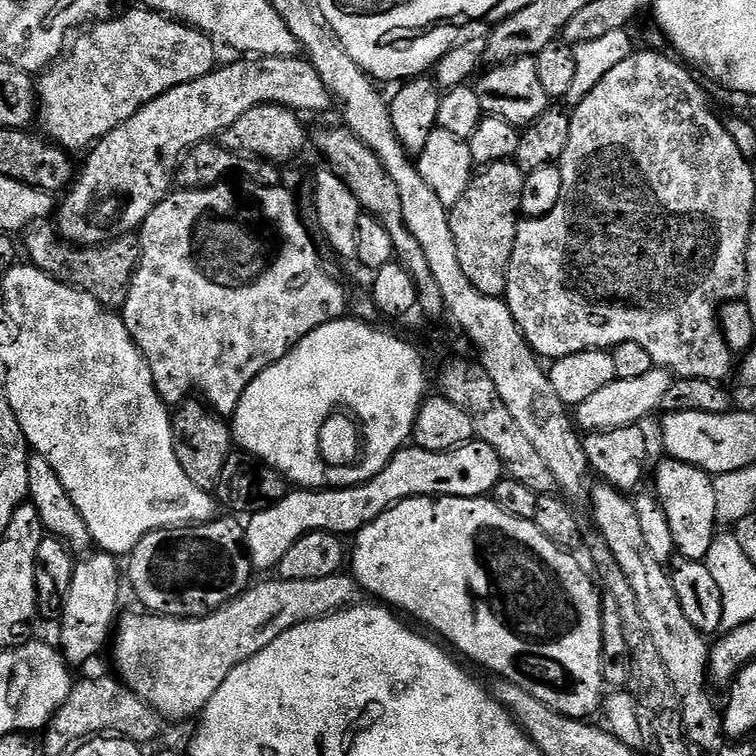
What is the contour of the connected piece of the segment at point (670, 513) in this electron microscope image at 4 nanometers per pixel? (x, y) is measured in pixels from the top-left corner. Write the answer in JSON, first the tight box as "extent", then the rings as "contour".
{"extent":[654,458,716,561],"contour":[[[664,458],[656,468],[654,495],[674,534],[676,552],[687,560],[707,561],[709,548],[716,535],[713,477],[681,460]]]}

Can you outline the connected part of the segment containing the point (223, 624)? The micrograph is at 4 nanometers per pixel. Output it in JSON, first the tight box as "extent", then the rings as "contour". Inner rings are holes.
{"extent":[110,570,362,721],"contour":[[[341,570],[330,578],[309,578],[307,582],[273,578],[264,580],[261,584],[253,583],[247,592],[208,616],[139,616],[136,612],[130,613],[129,616],[121,615],[110,644],[112,660],[116,663],[115,675],[139,700],[145,700],[165,721],[188,720],[191,716],[193,719],[199,717],[210,698],[214,698],[218,686],[226,682],[230,670],[254,658],[258,650],[266,650],[266,646],[270,646],[274,638],[286,634],[286,630],[307,620],[317,620],[329,616],[331,612],[342,612],[345,608],[359,605],[361,600],[362,589],[355,576]]]}

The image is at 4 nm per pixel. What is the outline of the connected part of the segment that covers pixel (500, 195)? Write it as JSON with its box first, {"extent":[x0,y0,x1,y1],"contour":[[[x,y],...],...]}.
{"extent":[448,159,525,297],"contour":[[[515,159],[483,165],[473,175],[458,202],[448,208],[458,266],[470,280],[470,286],[487,296],[503,297],[508,287],[510,254],[514,250],[516,225],[522,216],[520,199],[525,175]]]}

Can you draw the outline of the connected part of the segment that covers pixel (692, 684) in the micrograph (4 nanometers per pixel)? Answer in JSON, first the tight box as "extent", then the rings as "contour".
{"extent":[590,483,725,749],"contour":[[[597,483],[590,492],[590,505],[592,504],[592,518],[596,522],[599,539],[610,546],[610,554],[614,554],[614,562],[622,566],[622,574],[626,574],[626,582],[630,582],[630,590],[634,590],[634,602],[638,602],[638,614],[644,623],[644,629],[648,632],[650,642],[658,649],[658,655],[662,657],[662,663],[666,666],[666,674],[670,674],[670,682],[674,686],[677,696],[680,698],[680,720],[684,723],[684,734],[689,745],[700,748],[719,749],[725,743],[724,717],[721,709],[716,708],[712,696],[708,693],[709,685],[706,683],[706,669],[708,666],[708,653],[710,644],[705,633],[699,632],[694,626],[690,626],[686,614],[682,614],[682,606],[678,603],[678,596],[674,594],[672,577],[669,569],[650,554],[646,541],[642,538],[642,529],[638,527],[638,514],[635,503],[625,493],[617,491],[611,484]]]}

